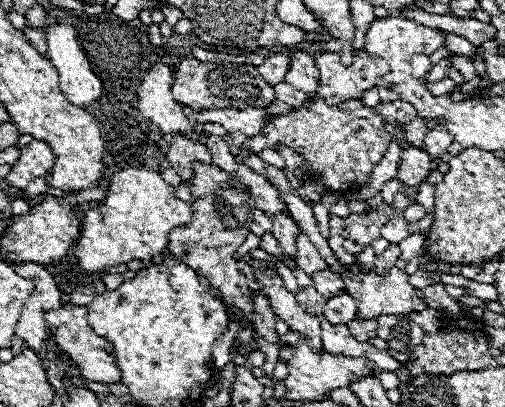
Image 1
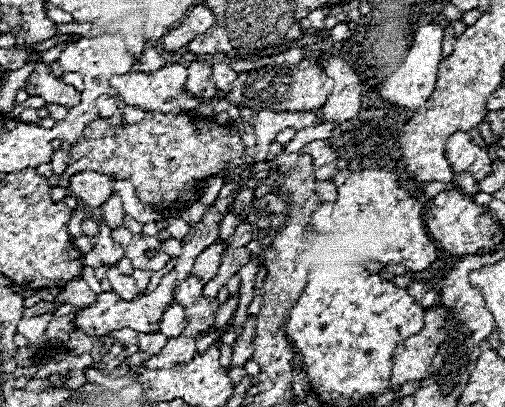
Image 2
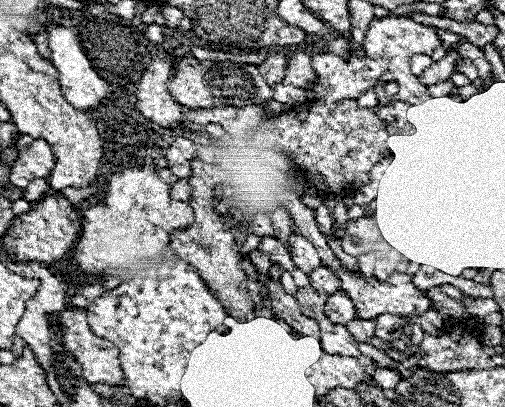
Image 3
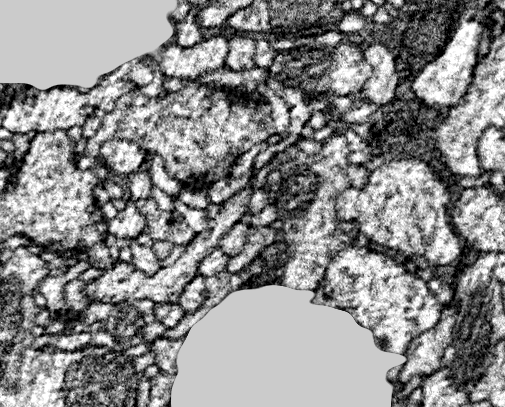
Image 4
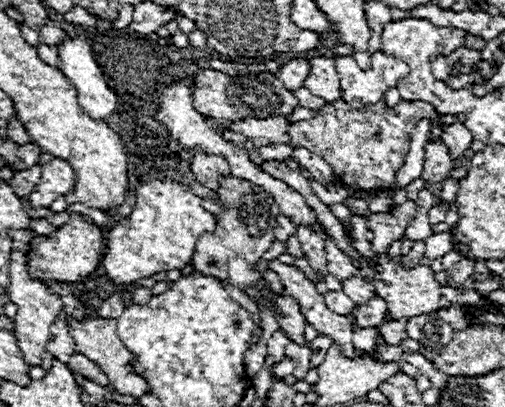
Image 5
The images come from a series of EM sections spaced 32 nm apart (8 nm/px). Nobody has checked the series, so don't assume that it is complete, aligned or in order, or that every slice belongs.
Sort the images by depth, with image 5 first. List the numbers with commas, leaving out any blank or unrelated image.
5, 1, 3, 2, 4

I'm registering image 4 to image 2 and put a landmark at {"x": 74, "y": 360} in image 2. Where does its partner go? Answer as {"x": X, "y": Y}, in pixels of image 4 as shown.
{"x": 90, "y": 324}

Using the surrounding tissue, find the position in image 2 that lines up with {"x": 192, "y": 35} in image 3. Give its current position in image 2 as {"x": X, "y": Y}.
{"x": 301, "y": 38}

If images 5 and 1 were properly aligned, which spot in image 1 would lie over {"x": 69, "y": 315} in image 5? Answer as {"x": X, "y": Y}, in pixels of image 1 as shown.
{"x": 40, "y": 297}

